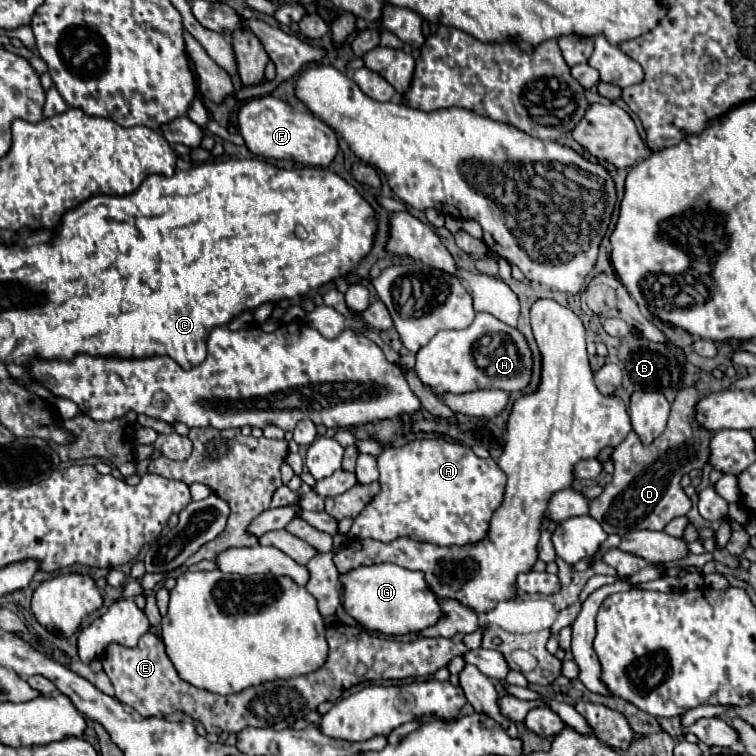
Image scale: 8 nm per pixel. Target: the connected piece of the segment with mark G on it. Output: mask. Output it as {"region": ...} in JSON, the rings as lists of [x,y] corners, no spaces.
{"region":[[[380,563],[356,567],[354,571],[346,571],[346,575],[340,573],[338,579],[344,587],[344,611],[370,631],[384,635],[406,635],[434,625],[442,615],[438,599],[426,587],[420,571],[410,571],[394,563]]]}

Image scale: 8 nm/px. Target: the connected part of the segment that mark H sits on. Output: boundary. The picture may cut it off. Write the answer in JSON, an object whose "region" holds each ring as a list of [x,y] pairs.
{"region":[[[476,313],[474,323],[462,331],[438,331],[428,345],[416,353],[416,373],[436,393],[468,393],[476,389],[520,391],[532,379],[532,351],[526,337],[488,313]]]}

